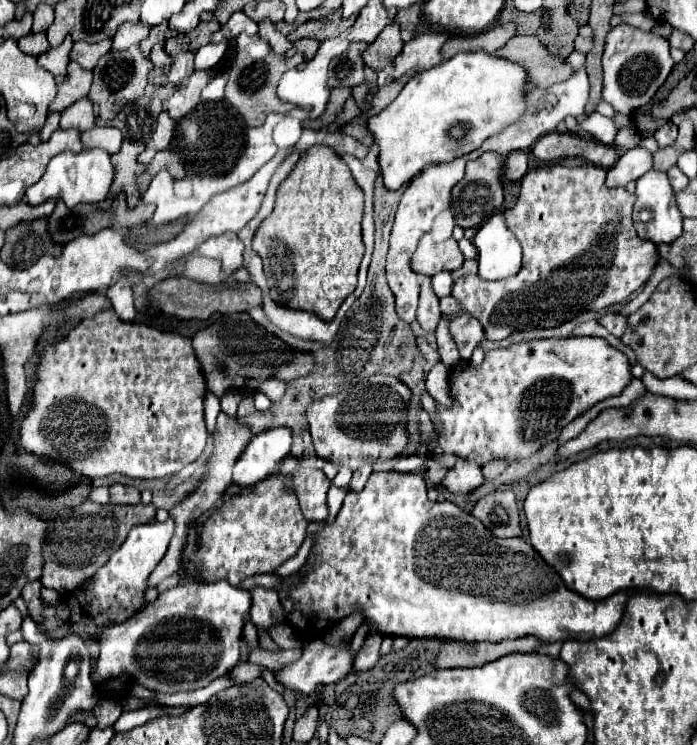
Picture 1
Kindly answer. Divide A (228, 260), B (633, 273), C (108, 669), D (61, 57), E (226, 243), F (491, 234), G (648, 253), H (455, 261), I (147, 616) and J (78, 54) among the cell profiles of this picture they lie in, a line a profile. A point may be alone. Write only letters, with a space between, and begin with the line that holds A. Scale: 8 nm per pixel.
A E
B G
C I
D
F
H
J

